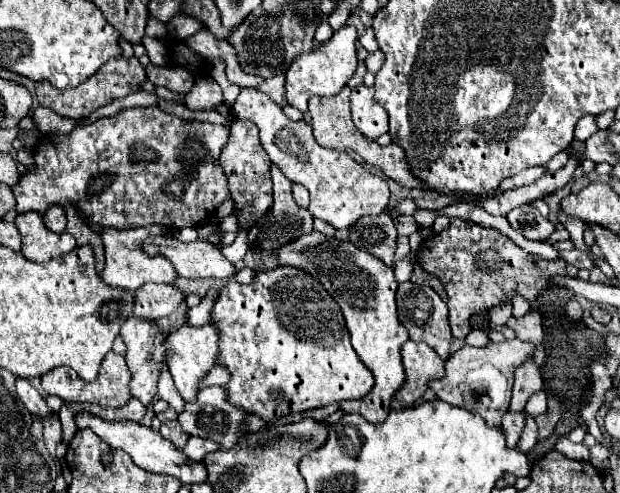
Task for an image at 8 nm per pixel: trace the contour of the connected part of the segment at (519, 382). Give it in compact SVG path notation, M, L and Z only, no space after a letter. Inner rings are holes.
M531 361L523 363L517 371L515 371L515 383L513 383L513 397L509 403L509 411L523 411L527 399L541 391L543 387L543 379L541 379L541 371L539 367Z

